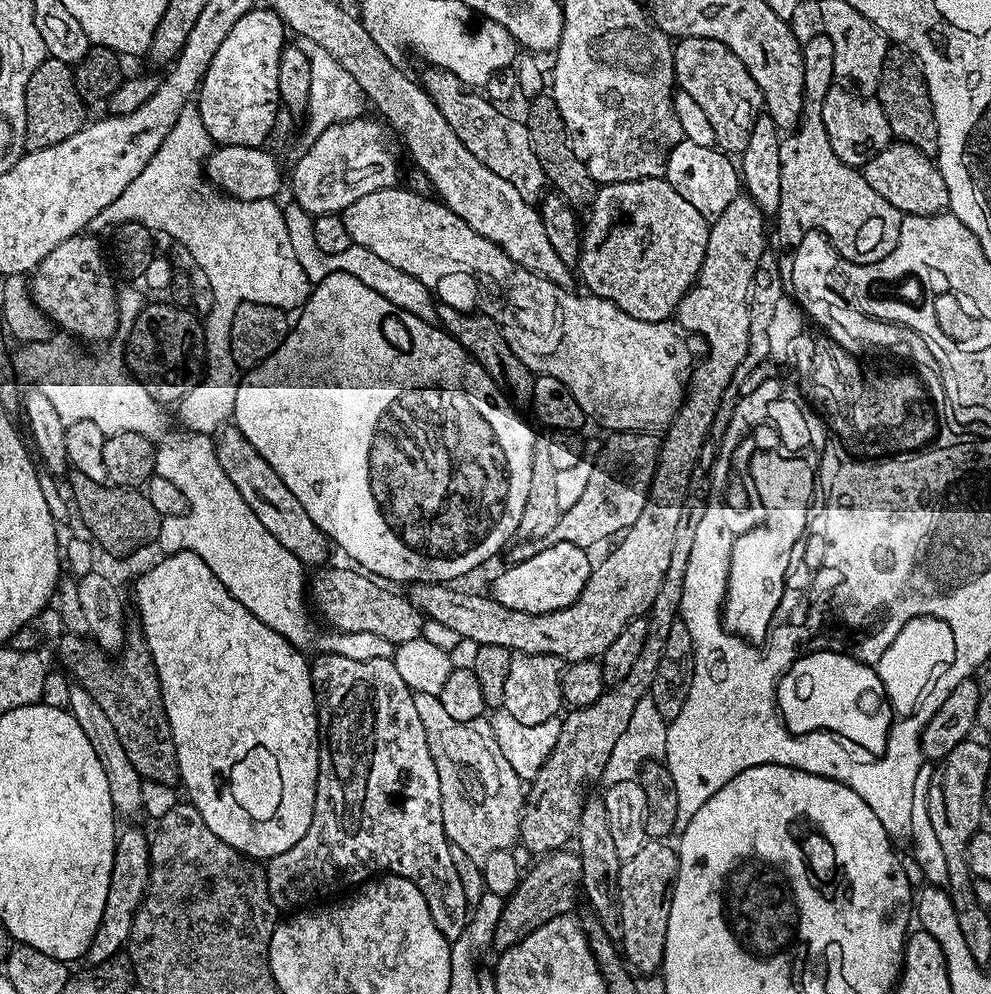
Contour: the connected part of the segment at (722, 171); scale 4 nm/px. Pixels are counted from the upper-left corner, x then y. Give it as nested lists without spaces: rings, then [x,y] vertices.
[[[683,139],[676,145],[676,149],[668,155],[666,178],[694,210],[698,210],[706,217],[715,218],[734,202],[742,192],[741,173],[737,165],[731,164],[729,157],[719,147],[698,146],[698,142]]]

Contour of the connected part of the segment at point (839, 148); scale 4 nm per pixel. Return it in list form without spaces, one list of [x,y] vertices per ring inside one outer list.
[[[840,86],[832,87],[824,99],[822,122],[834,146],[834,154],[852,168],[863,169],[865,164],[882,154],[888,144],[893,143],[894,137],[890,122],[886,122],[886,110],[882,110],[879,100],[871,95],[856,92],[847,92]]]

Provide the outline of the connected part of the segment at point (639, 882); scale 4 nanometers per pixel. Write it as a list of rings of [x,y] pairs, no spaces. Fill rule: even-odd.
[[[645,839],[642,850],[634,858],[620,865],[620,934],[618,937],[622,955],[640,974],[656,974],[661,971],[666,950],[666,926],[670,918],[672,890],[676,873],[680,871],[680,858],[675,847],[664,840]]]

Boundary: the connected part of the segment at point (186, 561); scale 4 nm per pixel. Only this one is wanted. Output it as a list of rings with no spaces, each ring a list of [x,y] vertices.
[[[173,552],[165,555],[149,572],[144,572],[136,580],[136,608],[140,611],[140,624],[148,652],[156,667],[160,679],[160,689],[164,699],[164,709],[170,722],[170,730],[176,747],[176,770],[179,783],[184,783],[188,791],[187,799],[202,814],[202,822],[226,842],[226,846],[234,846],[243,854],[257,862],[267,862],[272,857],[290,850],[310,830],[312,825],[312,811],[316,797],[316,779],[320,773],[320,753],[322,751],[322,732],[318,727],[318,705],[316,692],[312,689],[312,670],[309,661],[304,661],[305,653],[296,648],[282,634],[270,630],[266,622],[262,622],[198,558],[193,552]]]

